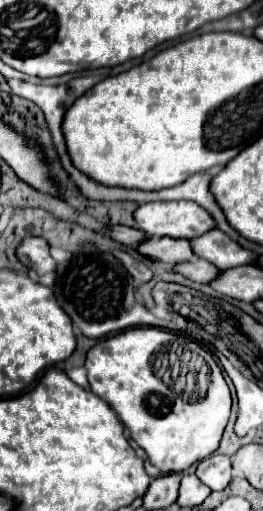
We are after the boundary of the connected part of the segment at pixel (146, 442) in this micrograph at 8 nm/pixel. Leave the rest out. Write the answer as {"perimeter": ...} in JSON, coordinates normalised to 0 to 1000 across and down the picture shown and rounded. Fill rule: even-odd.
{"perimeter":[[[506,640],[373,667],[327,695],[350,769],[395,781],[494,840],[502,859],[616,926],[677,926],[814,886],[875,816],[875,761],[806,695],[745,667],[605,640]]]}

